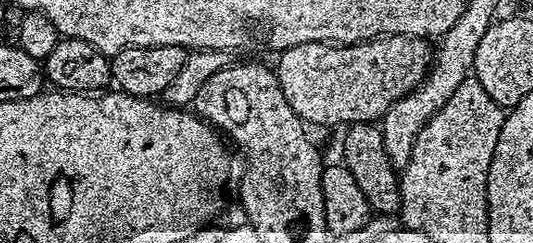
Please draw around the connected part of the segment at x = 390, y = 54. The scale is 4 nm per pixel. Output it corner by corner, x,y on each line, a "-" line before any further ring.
385,34
383,38
372,38
369,42
298,44
283,51
279,58
280,63
275,63
274,69
280,81
282,96
286,96
290,108
294,108
301,122
305,124
313,122
316,126
343,127
354,122
375,123
383,119
385,112
399,98
410,93
428,75
434,61
434,50
426,38

